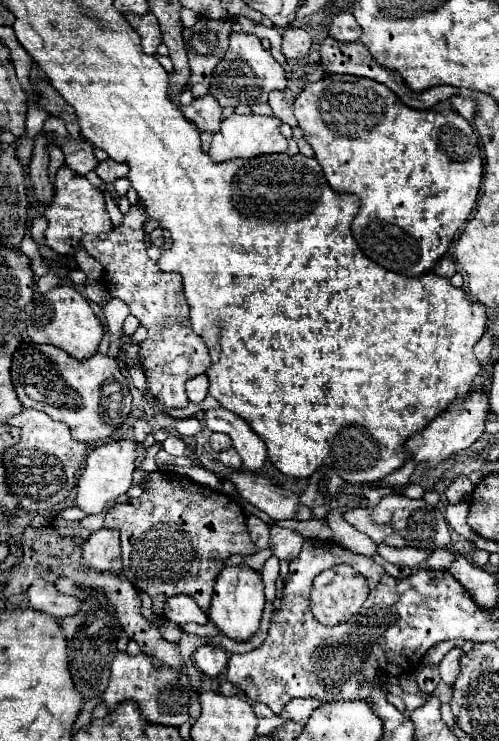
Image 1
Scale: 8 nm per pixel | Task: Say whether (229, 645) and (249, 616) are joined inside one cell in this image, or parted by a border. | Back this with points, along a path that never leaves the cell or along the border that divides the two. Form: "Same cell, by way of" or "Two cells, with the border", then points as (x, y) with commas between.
Two cells, with the border (220, 633), (236, 641), (248, 641), (249, 639), (252, 639), (259, 631), (263, 610), (265, 608), (265, 603), (267, 603)

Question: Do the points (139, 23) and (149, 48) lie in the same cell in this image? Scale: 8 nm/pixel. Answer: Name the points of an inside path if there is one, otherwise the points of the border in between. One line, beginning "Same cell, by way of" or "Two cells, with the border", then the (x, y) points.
Same cell, by way of (150, 39)

